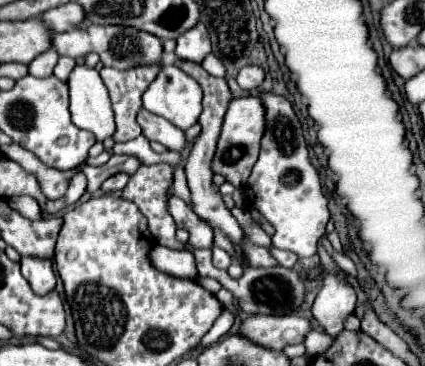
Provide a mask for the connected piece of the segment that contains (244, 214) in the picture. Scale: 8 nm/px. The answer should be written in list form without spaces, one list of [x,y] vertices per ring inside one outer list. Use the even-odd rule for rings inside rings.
[[[234,207],[231,210],[231,213],[240,224],[244,235],[248,236],[251,242],[266,248],[272,244],[271,237],[260,226],[254,223],[250,213],[247,210]]]

